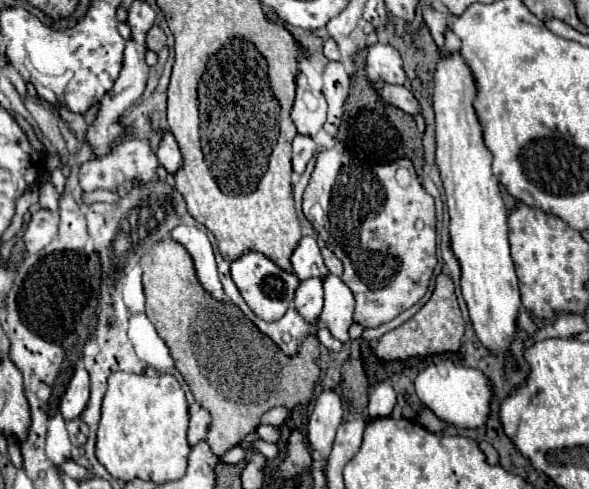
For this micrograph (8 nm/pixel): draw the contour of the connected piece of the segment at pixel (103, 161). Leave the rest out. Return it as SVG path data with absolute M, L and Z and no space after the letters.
M134 139L118 145L108 157L92 159L84 162L78 173L79 184L84 191L96 191L96 189L108 189L116 191L118 185L134 185L136 179L140 181L152 181L156 179L156 169L158 169L158 157L150 149L146 139Z

